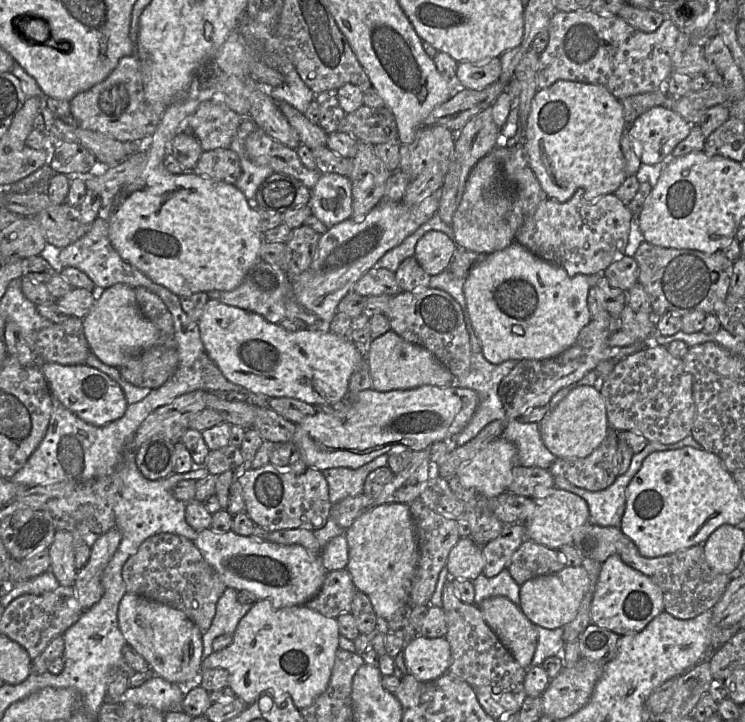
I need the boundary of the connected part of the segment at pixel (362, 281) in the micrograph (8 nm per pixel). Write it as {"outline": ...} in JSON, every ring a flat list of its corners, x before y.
{"outline":[[373,267,367,271,352,287,351,292,361,296,389,295,402,292,395,278,395,273,385,268]]}

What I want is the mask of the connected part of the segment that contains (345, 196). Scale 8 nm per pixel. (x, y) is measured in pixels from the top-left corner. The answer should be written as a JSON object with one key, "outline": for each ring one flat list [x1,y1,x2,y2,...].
{"outline":[[322,174,310,189,312,215,328,228,350,219,353,208,352,186,348,177]]}

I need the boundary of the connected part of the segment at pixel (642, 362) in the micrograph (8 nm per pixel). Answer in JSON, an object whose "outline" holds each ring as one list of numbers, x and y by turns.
{"outline":[[665,345,646,347,628,355,616,363,613,371,604,380,600,389,607,414,609,429,633,431,643,435,649,442,674,444,692,434,695,417,693,377,685,370,683,360,672,356]]}

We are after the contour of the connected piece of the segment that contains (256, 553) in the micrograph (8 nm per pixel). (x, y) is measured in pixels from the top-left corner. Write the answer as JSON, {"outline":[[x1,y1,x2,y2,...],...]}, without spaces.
{"outline":[[210,528,199,531,193,542,227,588,234,588,237,591,247,590,253,593,257,600,267,599,275,607,305,605,319,593,327,573,321,558,312,555,302,545,280,545,268,540,256,540,252,535,238,535,232,530,218,533]]}

